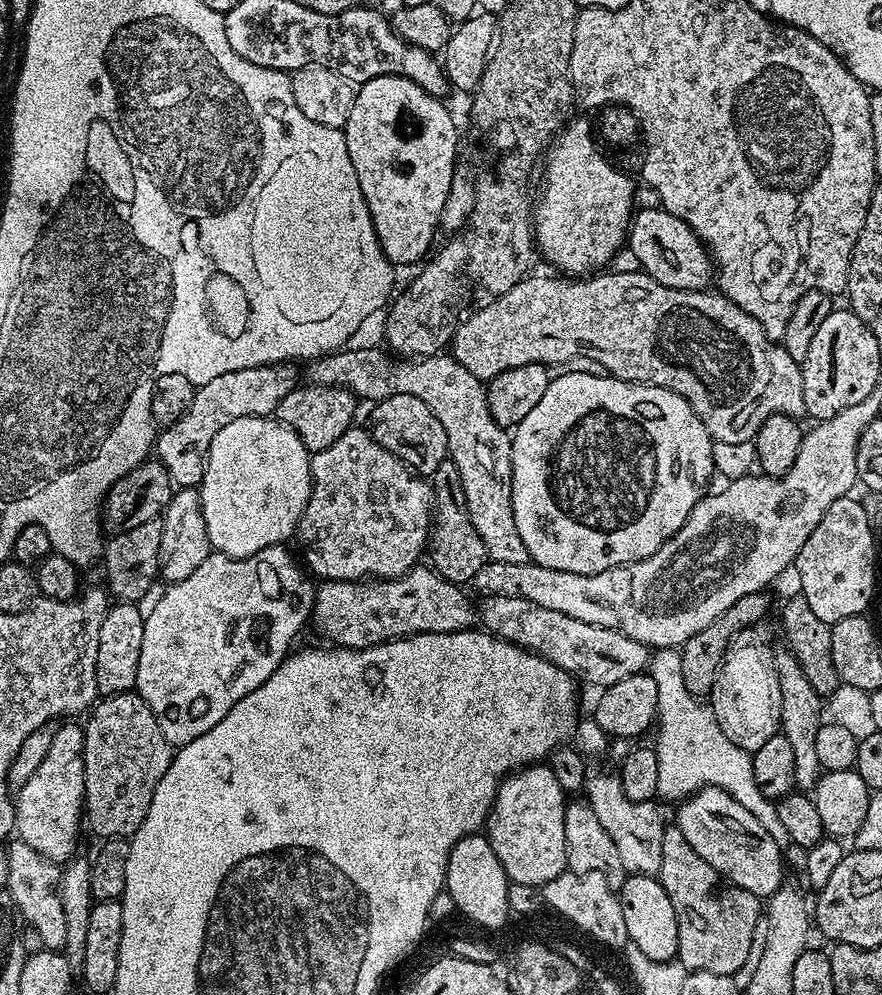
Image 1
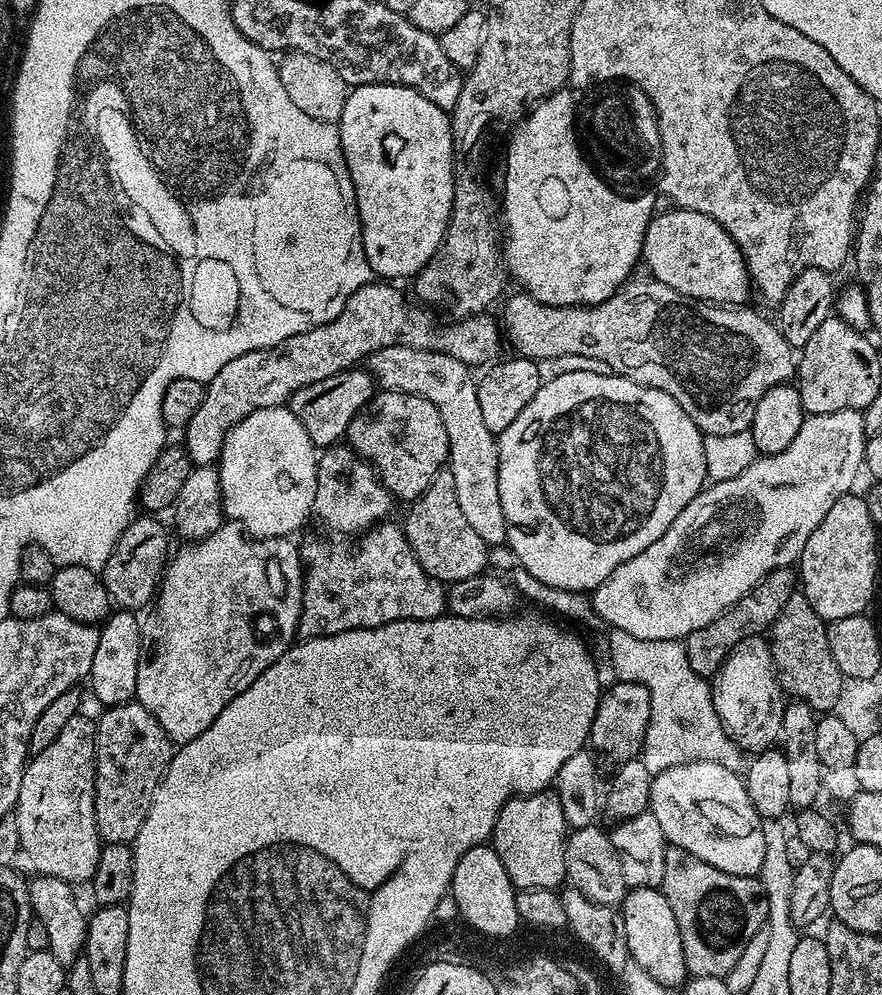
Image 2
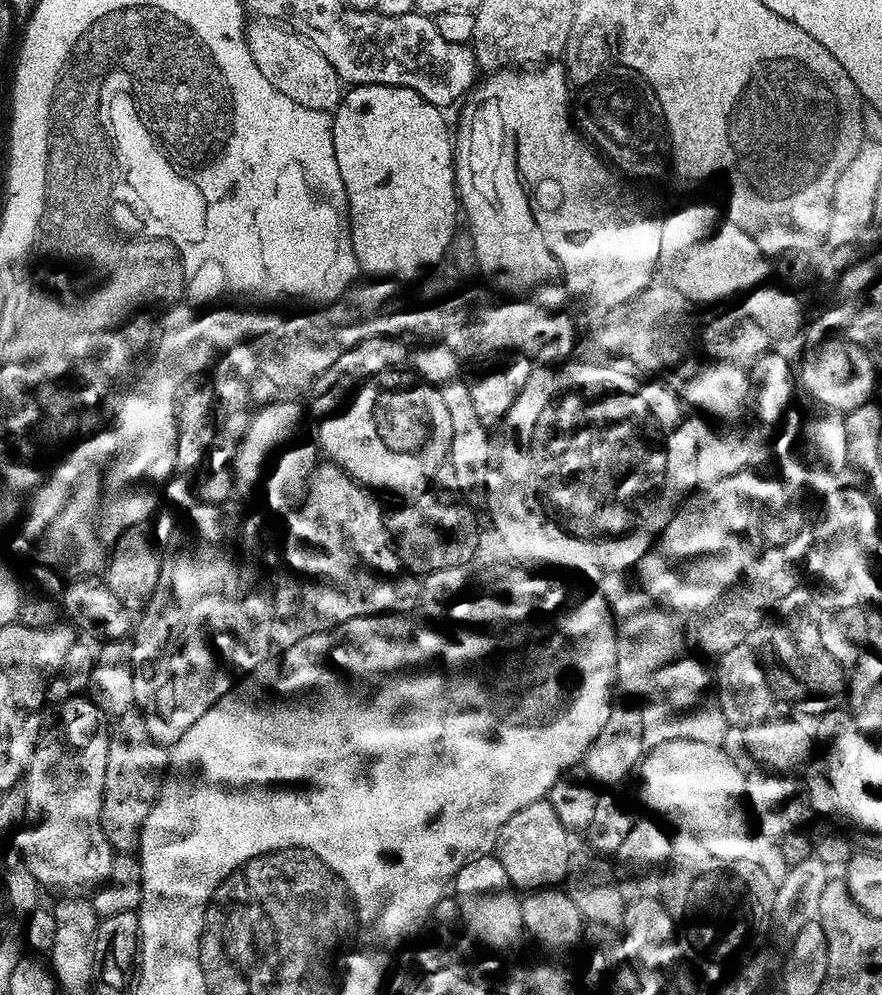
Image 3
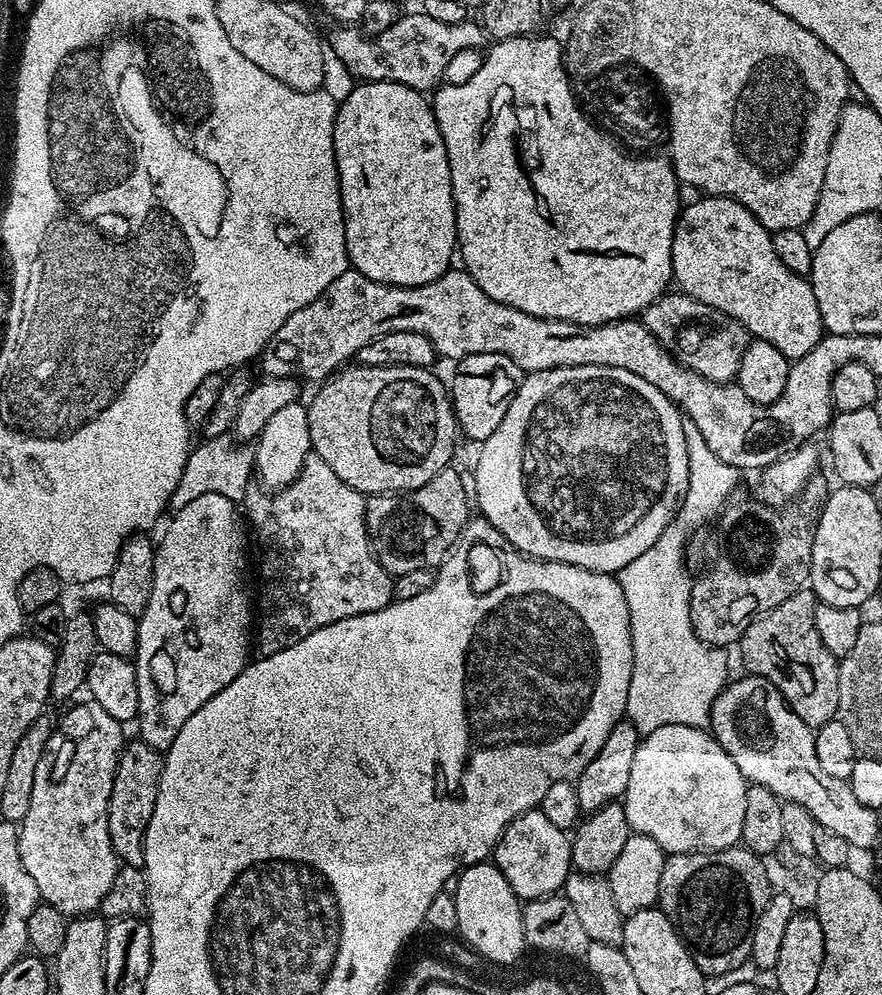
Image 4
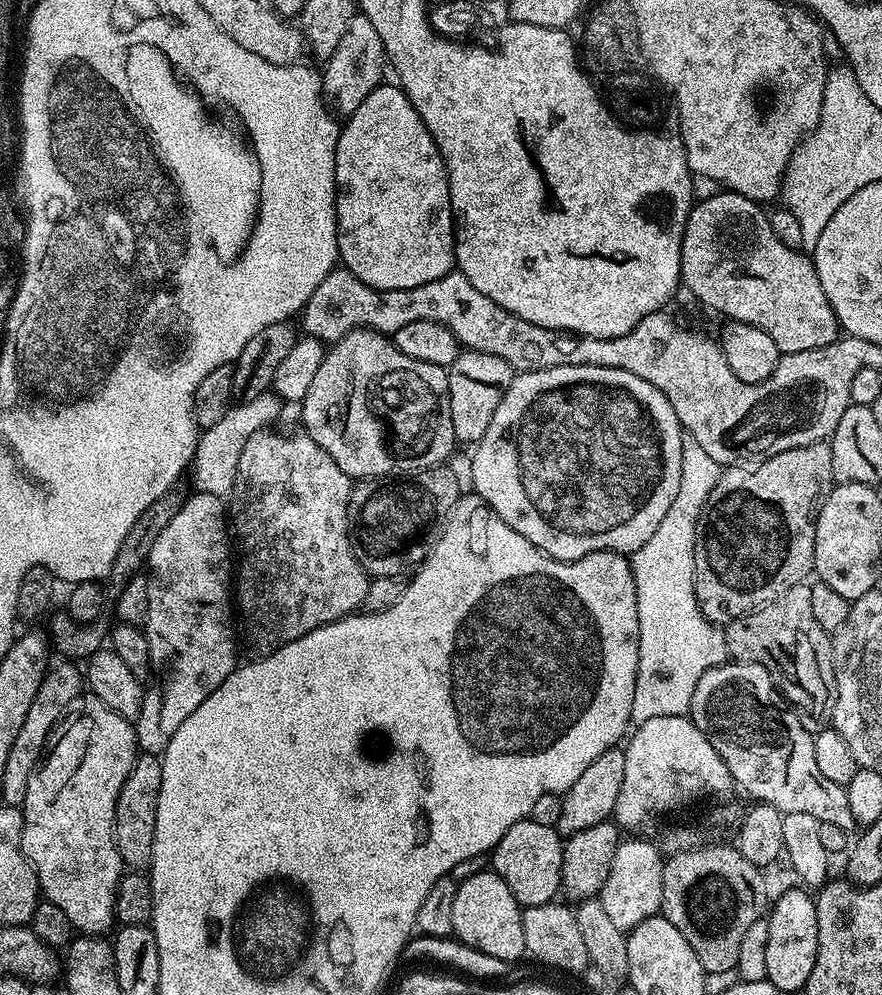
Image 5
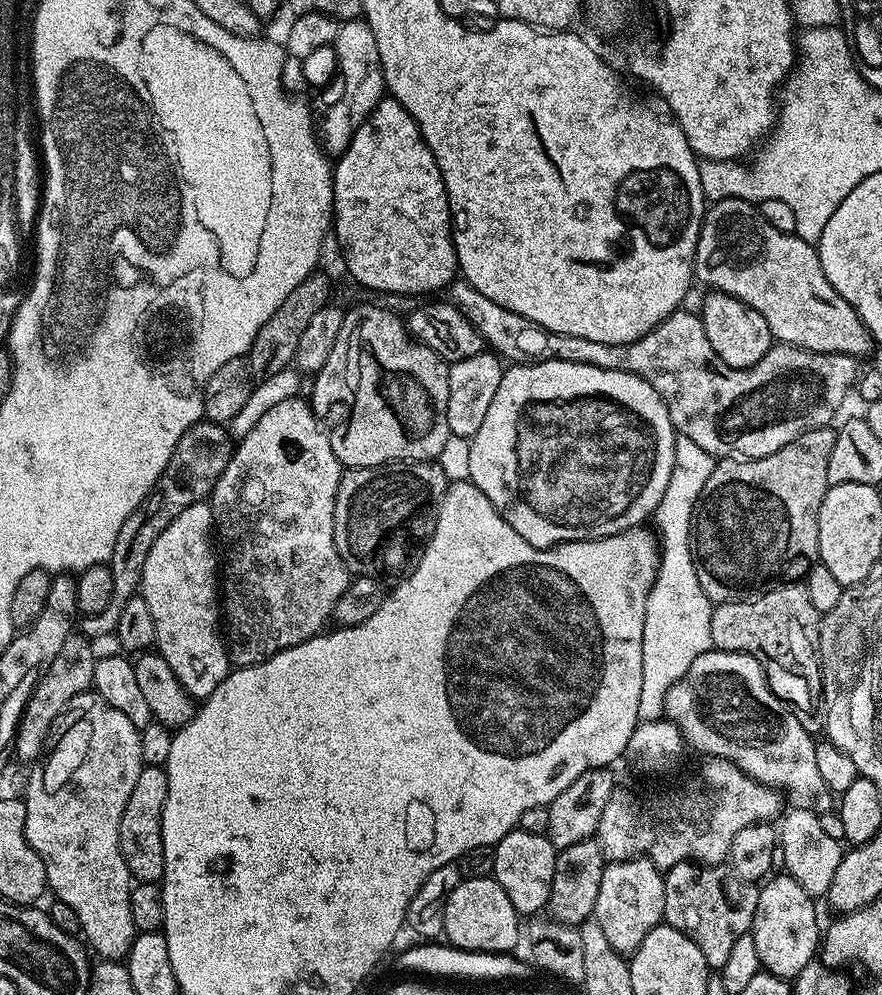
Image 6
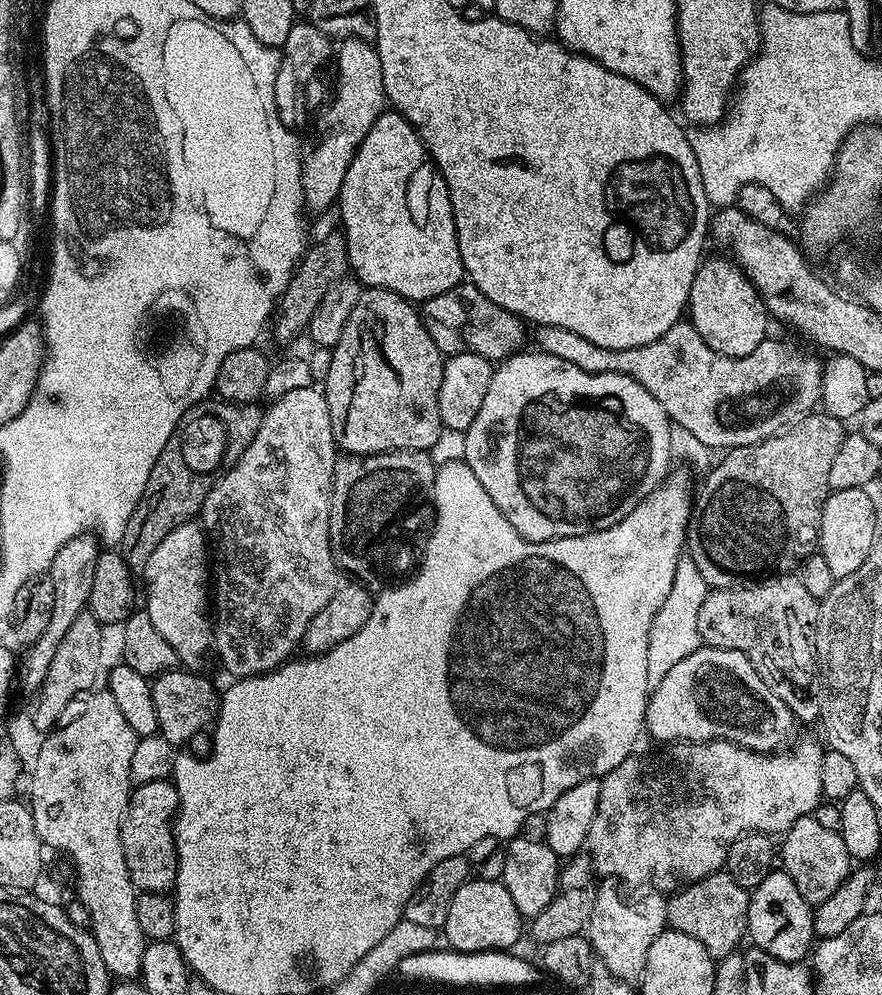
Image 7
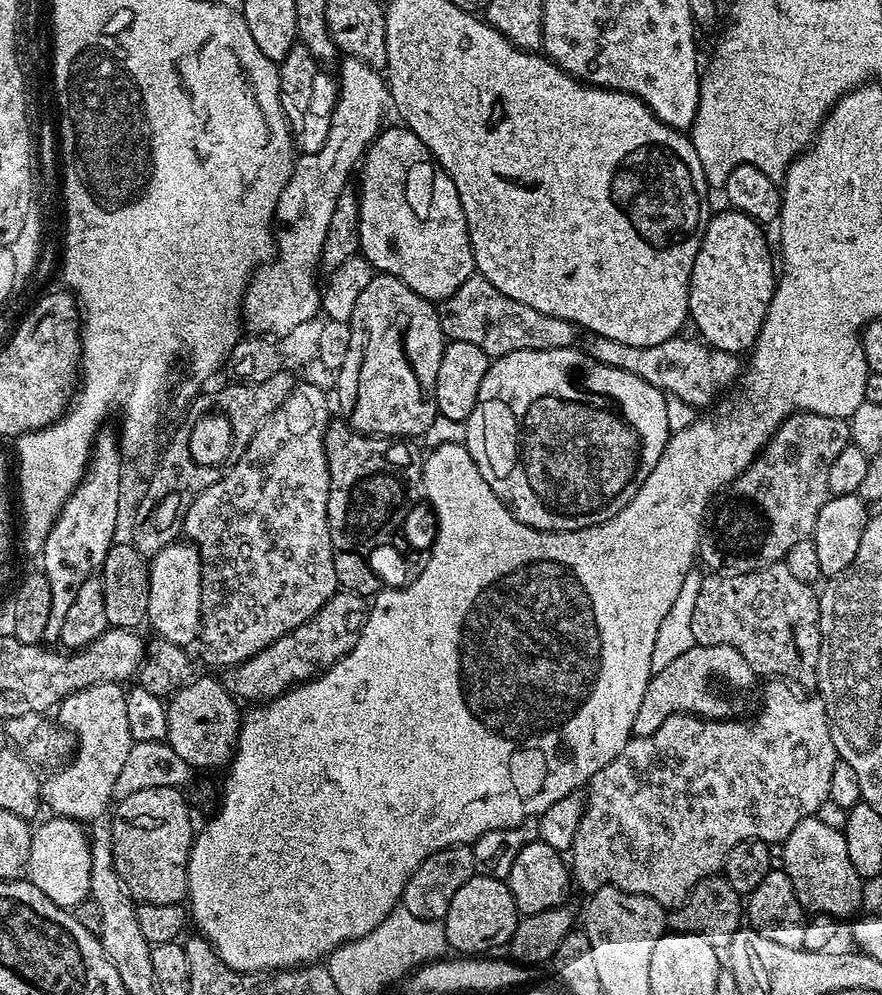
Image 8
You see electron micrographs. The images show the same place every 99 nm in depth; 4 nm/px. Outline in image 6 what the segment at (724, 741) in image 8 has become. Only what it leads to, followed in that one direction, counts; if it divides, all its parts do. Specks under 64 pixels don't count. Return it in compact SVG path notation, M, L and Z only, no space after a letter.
M713 756L703 761L705 764L701 766L700 773L693 778L689 784L684 784L681 788L676 788L673 792L660 792L657 796L643 796L640 792L631 792L624 786L617 787L616 793L610 798L610 802L606 802L606 810L602 810L602 822L598 822L598 830L595 839L600 842L600 849L604 852L605 857L609 861L614 860L633 860L635 856L647 856L649 860L653 860L656 867L661 870L667 870L675 866L678 862L686 862L691 860L697 864L722 864L728 859L728 851L739 832L746 826L751 824L762 824L772 822L781 815L780 800L782 804L782 796L777 789L769 788L767 784L760 784L756 780L752 780L738 766L734 766L734 762L724 760L720 756Z

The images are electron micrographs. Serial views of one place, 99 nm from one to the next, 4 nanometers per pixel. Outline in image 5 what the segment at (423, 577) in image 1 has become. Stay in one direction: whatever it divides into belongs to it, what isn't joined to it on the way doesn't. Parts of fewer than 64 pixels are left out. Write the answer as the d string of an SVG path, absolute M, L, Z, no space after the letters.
M276 430L255 432L246 442L246 446L242 450L242 458L238 458L236 481L230 497L230 528L234 533L235 547L237 544L241 554L244 555L240 560L240 573L237 576L235 573L234 576L234 604L238 609L238 624L240 620L241 626L244 627L244 640L248 643L249 650L252 651L251 655L256 658L274 654L274 650L310 634L310 630L318 630L330 622L341 620L343 616L353 615L363 605L370 583L369 573L361 564L357 549L352 549L354 541L348 527L348 503L353 481L345 472L338 470L334 458L330 458L330 454L326 454L326 450L322 450L322 446L318 446L318 442L314 442L314 438L310 438L306 434L279 436L278 433L272 431Z

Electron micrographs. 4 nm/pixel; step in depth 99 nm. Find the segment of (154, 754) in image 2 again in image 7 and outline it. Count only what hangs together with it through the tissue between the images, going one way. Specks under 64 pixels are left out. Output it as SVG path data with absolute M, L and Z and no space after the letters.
M171 779L146 782L133 787L128 798L128 806L120 821L120 837L122 838L122 854L126 858L128 873L132 884L140 892L168 892L176 882L176 833L174 821L178 806L178 790Z

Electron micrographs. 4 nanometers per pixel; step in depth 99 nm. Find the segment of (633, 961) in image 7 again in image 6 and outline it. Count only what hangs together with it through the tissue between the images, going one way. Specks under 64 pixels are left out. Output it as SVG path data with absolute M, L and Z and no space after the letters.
M635 856L633 860L614 860L605 863L602 883L598 889L598 902L594 902L594 918L598 926L602 926L606 938L610 938L614 950L622 954L635 952L638 946L642 946L642 938L646 938L646 934L650 934L650 930L654 930L664 919L664 872L647 856Z

